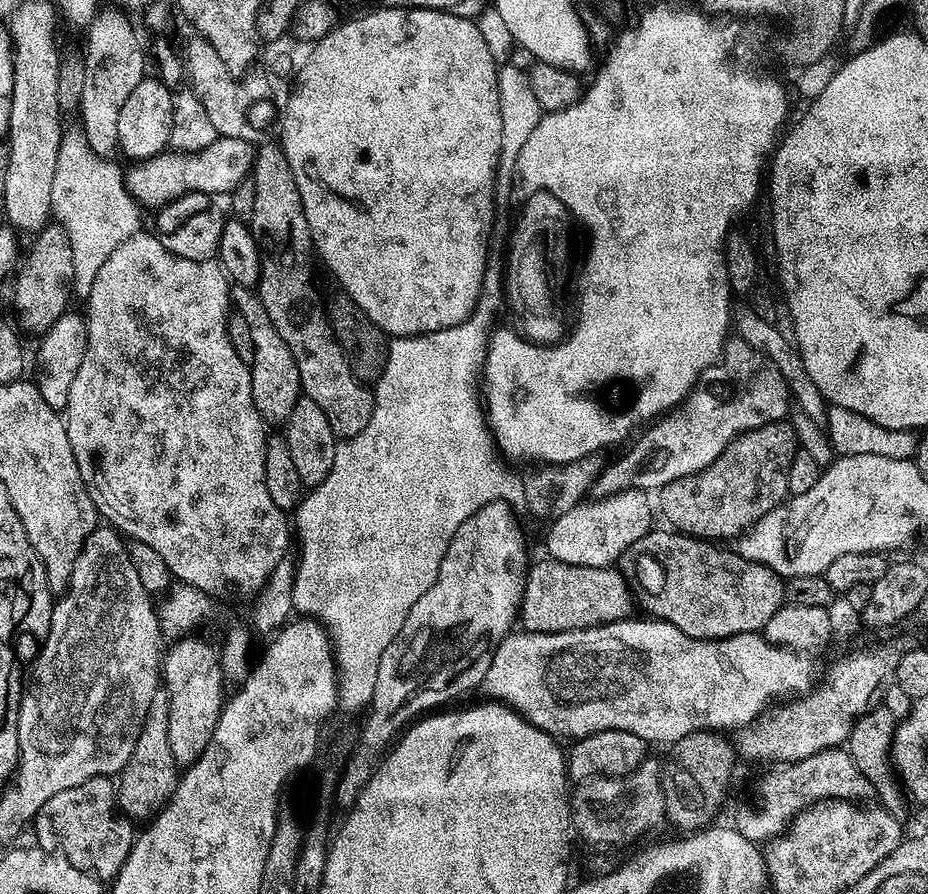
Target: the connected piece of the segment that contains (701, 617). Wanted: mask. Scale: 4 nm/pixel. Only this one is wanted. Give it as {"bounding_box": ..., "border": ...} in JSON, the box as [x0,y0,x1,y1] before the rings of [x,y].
{"bounding_box":[668,530,785,640],"border":[[[668,530],[668,621],[695,640],[725,640],[743,632],[760,632],[785,603],[785,581],[764,564],[747,560],[739,551],[715,548],[707,539]]]}

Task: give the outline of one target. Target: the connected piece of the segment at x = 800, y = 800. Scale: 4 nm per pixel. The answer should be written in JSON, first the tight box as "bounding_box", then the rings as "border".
{"bounding_box":[734,747,877,844],"border":[[[843,747],[827,748],[819,751],[818,754],[811,755],[810,758],[783,765],[776,771],[778,772],[768,773],[760,782],[758,792],[764,802],[764,811],[744,810],[734,821],[736,832],[757,844],[781,835],[799,812],[816,802],[828,799],[870,802],[877,797],[873,783],[858,770],[851,753]]]}

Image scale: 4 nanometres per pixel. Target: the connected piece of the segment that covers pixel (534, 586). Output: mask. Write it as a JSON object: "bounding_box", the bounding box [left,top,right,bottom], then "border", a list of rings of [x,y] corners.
{"bounding_box":[518,558,634,632],"border":[[[543,558],[531,565],[524,583],[524,593],[520,602],[518,624],[526,632],[569,632],[579,628],[597,628],[600,624],[609,624],[629,619],[633,615],[634,592],[629,581],[624,579],[623,572],[615,567],[595,568],[563,564],[561,560]]]}

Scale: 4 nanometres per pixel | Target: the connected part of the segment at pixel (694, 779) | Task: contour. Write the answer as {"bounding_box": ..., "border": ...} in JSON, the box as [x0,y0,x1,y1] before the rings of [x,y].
{"bounding_box":[662,730,738,834],"border":[[[720,730],[691,732],[667,749],[668,761],[665,759],[662,764],[664,815],[667,823],[681,828],[681,833],[691,834],[709,827],[724,804],[732,767],[738,763],[733,741],[724,736],[727,735]]]}

